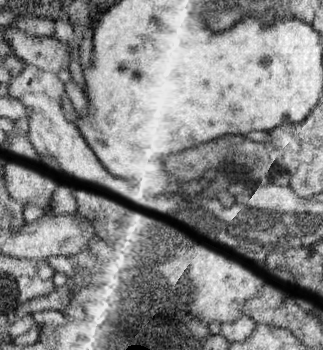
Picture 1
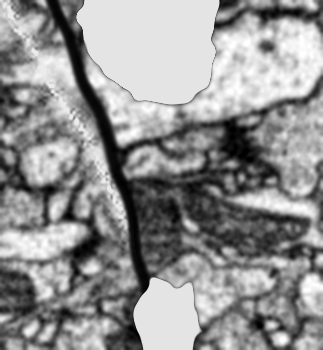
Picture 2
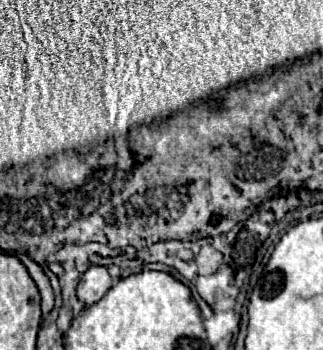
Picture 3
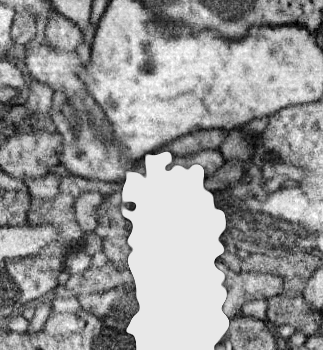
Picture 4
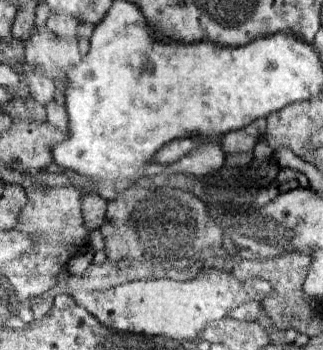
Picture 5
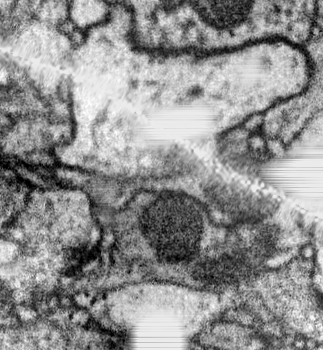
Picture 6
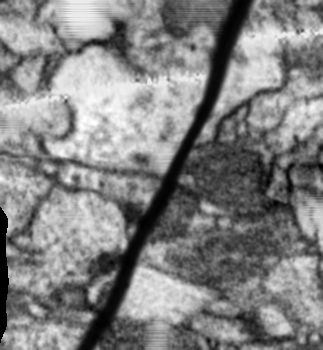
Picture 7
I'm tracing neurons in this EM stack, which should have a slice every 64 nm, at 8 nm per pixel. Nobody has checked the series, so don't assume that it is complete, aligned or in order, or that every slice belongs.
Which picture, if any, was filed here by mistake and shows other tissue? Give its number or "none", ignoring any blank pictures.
3

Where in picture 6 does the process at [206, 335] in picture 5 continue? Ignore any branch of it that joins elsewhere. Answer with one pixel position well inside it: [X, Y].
[228, 338]

